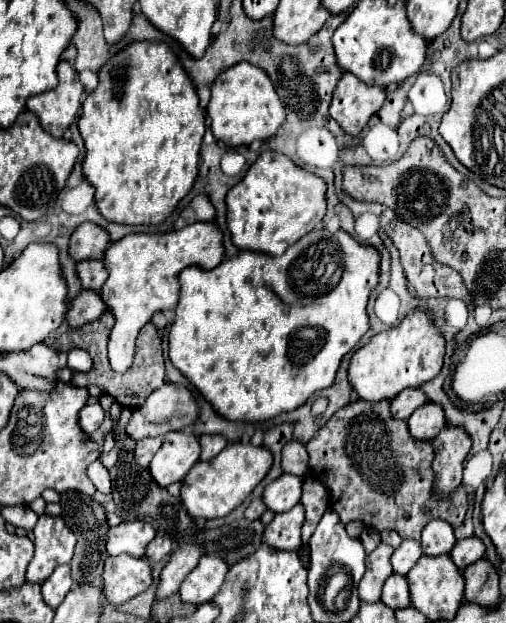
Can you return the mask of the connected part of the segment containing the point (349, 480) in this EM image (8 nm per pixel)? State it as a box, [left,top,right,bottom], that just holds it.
[306,401,468,539]

